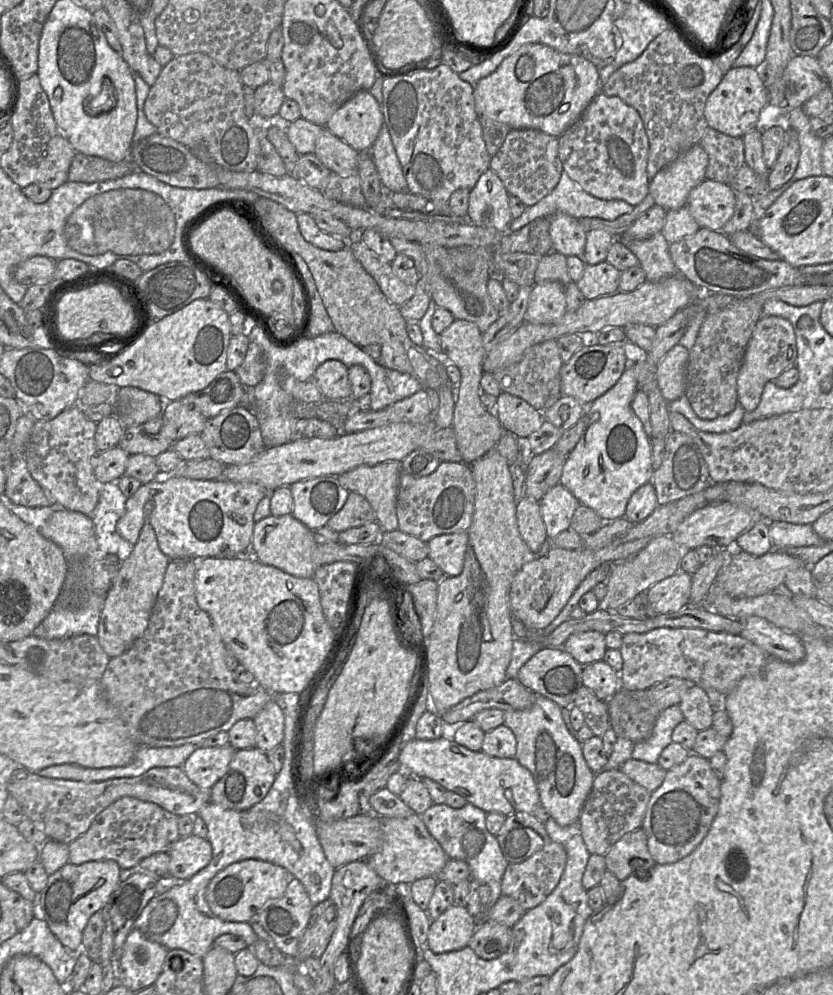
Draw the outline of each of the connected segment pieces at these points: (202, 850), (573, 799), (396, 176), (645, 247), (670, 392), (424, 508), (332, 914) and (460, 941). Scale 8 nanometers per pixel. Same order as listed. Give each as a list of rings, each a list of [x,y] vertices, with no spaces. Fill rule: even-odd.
[[[195,835],[179,837],[168,850],[168,875],[181,880],[191,878],[206,867],[212,858],[212,846],[207,838]]]
[[[536,694],[535,703],[528,710],[504,712],[504,724],[512,730],[517,741],[515,758],[532,773],[540,805],[562,827],[579,822],[592,790],[595,773],[587,765],[582,744],[568,731],[562,717],[562,708],[552,700]]]
[[[384,123],[369,150],[384,187],[392,192],[407,193],[408,185],[397,157],[387,125]]]
[[[661,232],[643,240],[617,237],[639,260],[646,280],[657,282],[678,274],[669,253],[669,242]]]
[[[677,344],[655,366],[658,389],[667,402],[684,395],[689,351]]]
[[[441,462],[433,473],[423,477],[413,477],[401,471],[396,500],[398,529],[426,543],[441,534],[467,532],[472,523],[475,491],[470,465],[464,462]]]
[[[330,898],[315,905],[311,911],[308,925],[300,937],[296,960],[318,958],[328,946],[336,928],[337,907]]]
[[[452,905],[431,923],[426,947],[435,954],[460,950],[468,946],[477,927],[477,919],[470,915],[465,906]]]

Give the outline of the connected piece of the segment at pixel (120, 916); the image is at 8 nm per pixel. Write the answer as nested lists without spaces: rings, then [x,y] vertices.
[[[138,871],[121,881],[110,897],[115,958],[119,960],[125,940],[147,903],[156,895],[156,875]]]

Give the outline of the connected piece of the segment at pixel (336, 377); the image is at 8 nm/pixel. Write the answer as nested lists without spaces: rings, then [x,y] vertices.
[[[327,360],[315,370],[311,380],[319,388],[325,400],[341,401],[351,398],[349,368],[338,360]]]

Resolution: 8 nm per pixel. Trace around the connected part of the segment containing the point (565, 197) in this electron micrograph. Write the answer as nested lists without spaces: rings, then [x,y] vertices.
[[[563,170],[559,182],[551,193],[535,205],[526,207],[521,216],[511,221],[509,231],[516,231],[538,218],[549,218],[556,213],[565,213],[576,219],[600,218],[612,221],[621,215],[629,214],[633,209],[634,206],[623,200],[603,200],[588,194]]]

